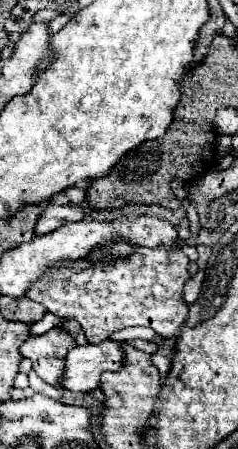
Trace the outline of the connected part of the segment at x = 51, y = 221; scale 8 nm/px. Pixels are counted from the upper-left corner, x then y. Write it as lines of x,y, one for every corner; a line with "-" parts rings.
50,201
50,203
44,205
44,209
42,209
40,217
38,217
36,235
46,235
46,233
58,229
64,223
78,221
78,219
84,219
84,211
78,205
70,205
70,203
58,205
58,203

